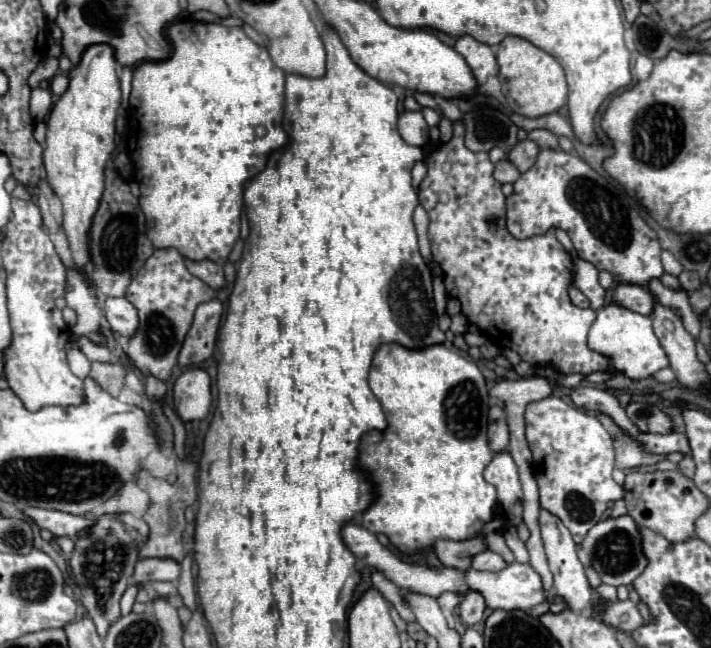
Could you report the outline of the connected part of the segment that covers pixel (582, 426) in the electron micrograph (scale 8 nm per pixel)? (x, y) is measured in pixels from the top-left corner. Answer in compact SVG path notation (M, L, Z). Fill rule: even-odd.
M550 395L526 407L526 439L534 455L540 505L558 515L570 529L574 541L580 543L588 529L604 517L608 503L624 497L624 489L612 479L612 437L592 413L584 413L562 397Z

